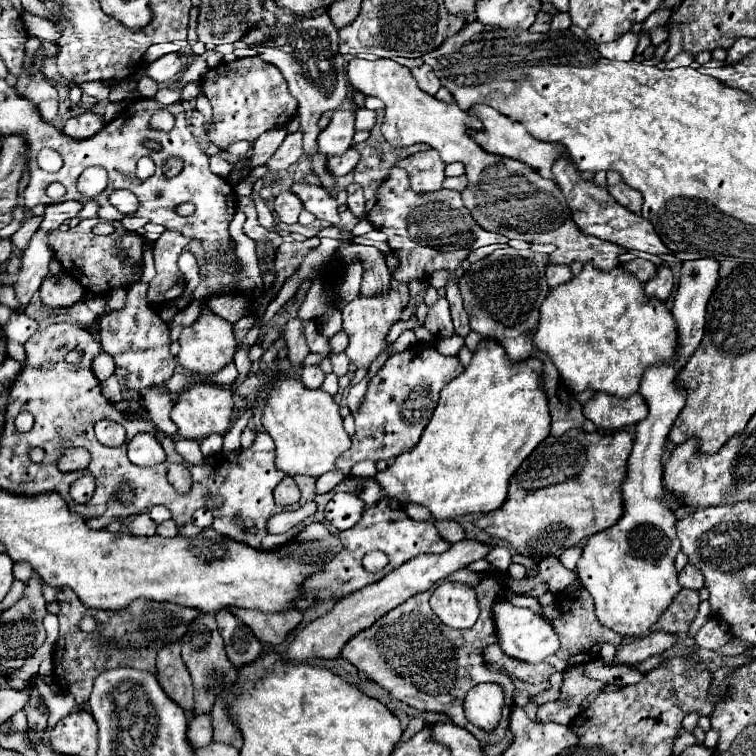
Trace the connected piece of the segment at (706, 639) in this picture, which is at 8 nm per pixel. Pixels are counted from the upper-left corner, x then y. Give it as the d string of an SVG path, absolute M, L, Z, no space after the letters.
M710 619L700 631L698 631L698 635L696 635L696 645L700 647L700 649L712 649L712 651L716 651L716 649L720 649L724 643L728 643L730 639L728 639L728 627L726 627L726 623L722 623L722 621L718 621L718 619Z

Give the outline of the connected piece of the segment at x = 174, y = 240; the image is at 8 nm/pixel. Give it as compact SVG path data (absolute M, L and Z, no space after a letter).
M164 231L154 243L156 277L148 283L148 303L162 305L178 299L184 291L184 279L176 265L178 255L190 239L178 231Z

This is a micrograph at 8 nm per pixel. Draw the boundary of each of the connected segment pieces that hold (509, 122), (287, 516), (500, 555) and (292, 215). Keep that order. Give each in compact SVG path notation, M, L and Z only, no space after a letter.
M482 105L482 107L472 107L470 109L470 115L478 117L484 125L484 129L480 131L470 131L470 137L474 137L474 141L488 153L496 153L496 155L502 155L502 157L512 157L512 159L518 159L530 167L534 167L542 177L546 179L552 179L552 163L564 155L564 147L562 145L556 145L556 143L546 143L546 141L538 141L534 139L518 121L494 111L492 107L488 105Z
M304 503L298 509L290 509L290 511L280 511L276 515L272 515L266 523L266 531L270 533L286 533L288 529L292 529L294 525L298 525L300 521L304 521L306 517L312 517L316 513L316 503Z
M494 547L486 559L488 559L498 571L506 571L506 569L510 567L510 563L512 563L512 555L510 555L510 551L508 551L506 547Z
M286 191L286 195L278 195L274 201L274 211L282 223L296 223L302 209L302 201L292 191Z

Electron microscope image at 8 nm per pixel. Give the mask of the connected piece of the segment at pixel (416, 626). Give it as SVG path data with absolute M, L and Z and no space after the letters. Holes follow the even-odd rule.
M470 571L470 575L466 577L466 581L470 581L470 585L480 589L480 609L482 609L480 619L468 631L458 631L458 629L446 627L438 619L438 615L434 615L434 611L430 609L430 605L428 605L430 591L426 591L426 593L414 595L404 605L398 605L388 615L380 617L366 631L360 631L358 635L354 635L354 639L350 639L346 643L346 647L342 649L340 655L344 659L348 659L358 671L362 671L368 679L376 681L386 691L390 691L396 699L408 703L410 707L414 707L418 711L440 711L440 713L450 715L450 719L456 725L468 729L482 743L482 747L486 747L488 743L500 741L504 737L504 729L508 727L510 709L514 705L512 703L514 685L508 675L486 667L486 663L482 659L482 649L486 645L498 641L492 607L498 601L506 599L504 597L504 581L500 579L500 575L498 577L494 577L494 575L498 575L498 573ZM486 681L498 683L500 687L504 687L502 719L494 731L482 731L480 727L474 727L464 717L464 711L462 711L462 701L464 701L464 695L468 693L468 689L472 689L478 683L486 683Z

